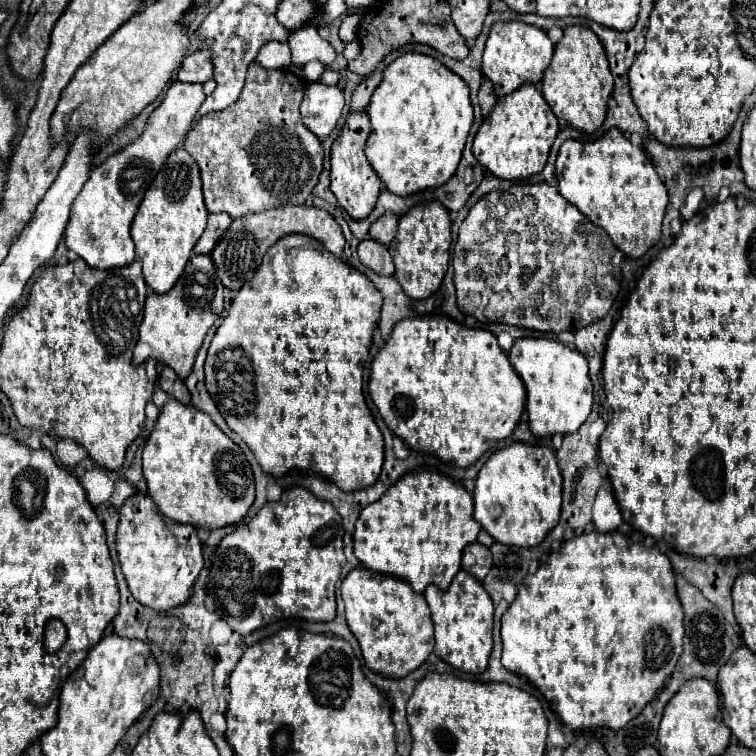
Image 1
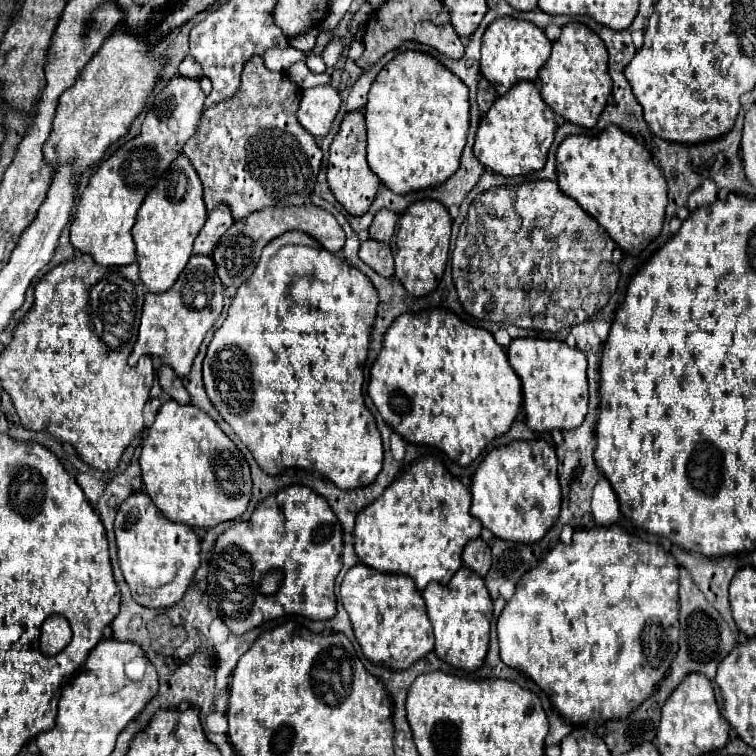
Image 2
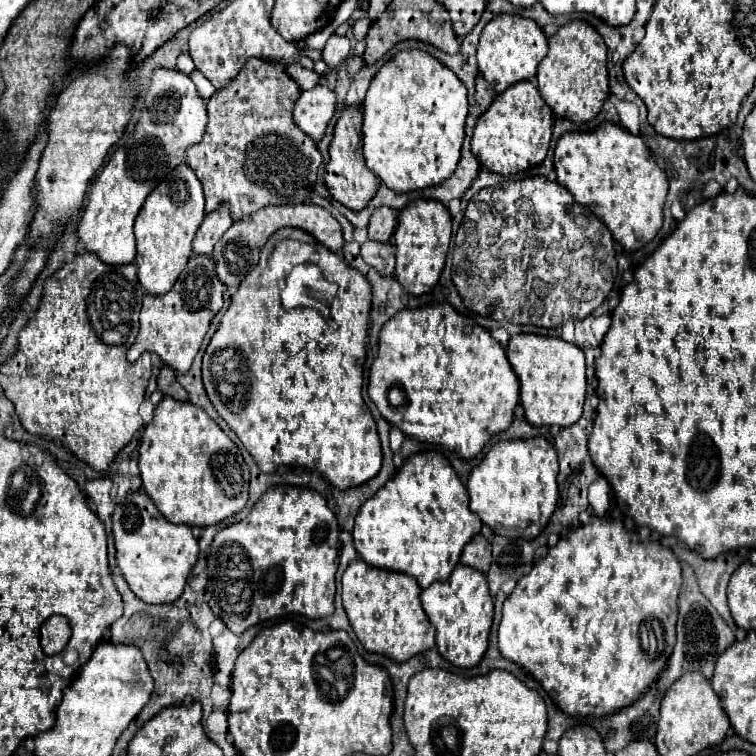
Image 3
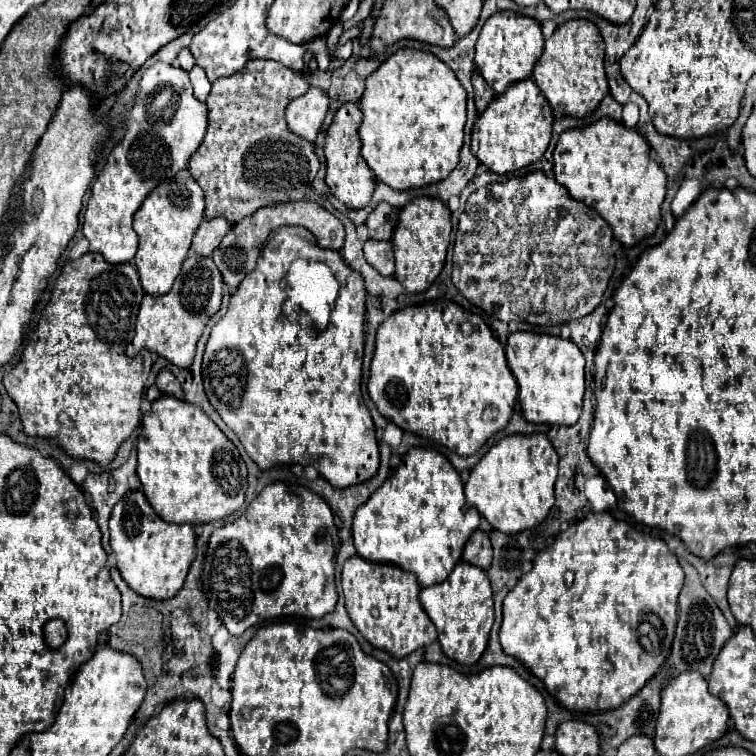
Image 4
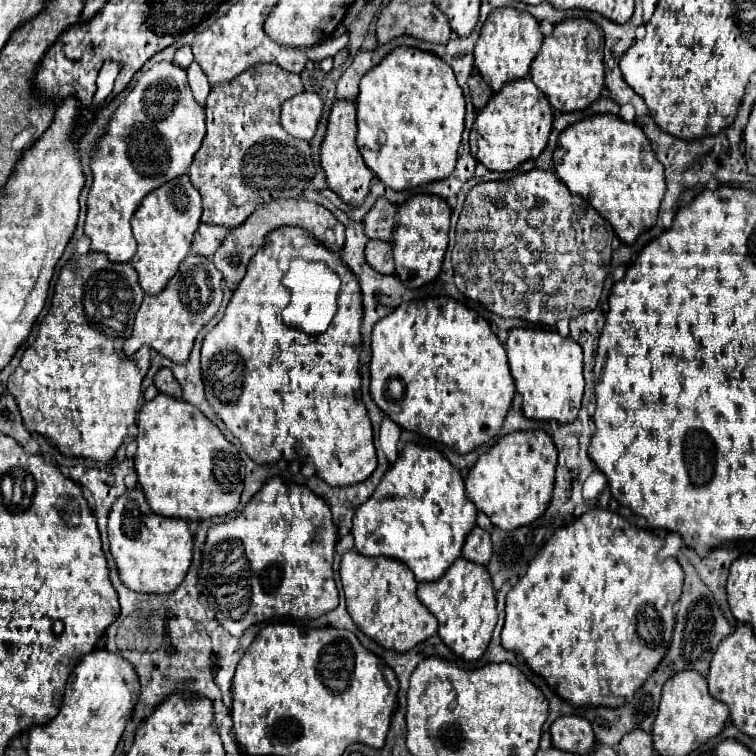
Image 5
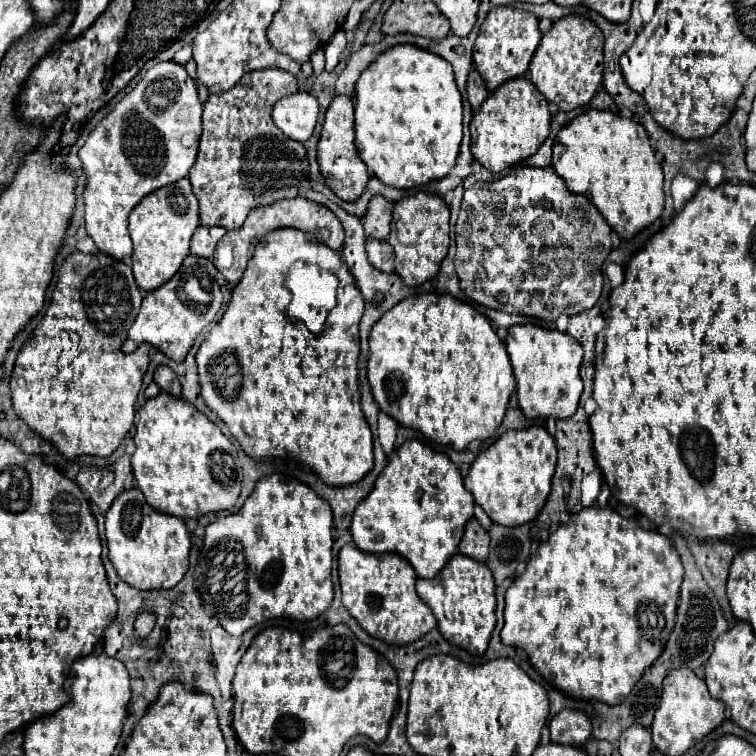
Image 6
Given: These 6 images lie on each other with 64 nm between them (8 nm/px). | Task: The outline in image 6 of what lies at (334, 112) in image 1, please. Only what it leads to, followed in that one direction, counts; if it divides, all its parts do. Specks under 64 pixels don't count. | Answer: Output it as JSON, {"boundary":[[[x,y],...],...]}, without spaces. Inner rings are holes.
{"boundary":[[[296,92],[278,100],[272,110],[274,124],[296,142],[306,142],[312,136],[316,116],[318,102],[308,92]]]}

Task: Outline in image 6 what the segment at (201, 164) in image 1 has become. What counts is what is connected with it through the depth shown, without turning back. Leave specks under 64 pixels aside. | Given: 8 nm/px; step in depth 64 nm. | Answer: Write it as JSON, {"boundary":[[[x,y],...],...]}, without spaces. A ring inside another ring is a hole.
{"boundary":[[[268,68],[246,74],[226,94],[208,96],[202,114],[200,152],[188,174],[200,204],[202,226],[238,230],[252,208],[298,194],[308,174],[304,144],[284,136],[270,118],[274,102],[296,90],[298,84],[292,74]]]}

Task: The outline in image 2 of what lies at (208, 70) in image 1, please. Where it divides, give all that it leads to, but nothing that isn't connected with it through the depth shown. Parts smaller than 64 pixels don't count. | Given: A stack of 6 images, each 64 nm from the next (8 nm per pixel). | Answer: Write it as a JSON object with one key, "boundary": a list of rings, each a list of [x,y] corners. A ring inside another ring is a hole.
{"boundary":[[[186,56],[186,58],[180,62],[178,74],[180,74],[180,76],[186,76],[186,78],[200,78],[200,76],[204,76],[202,70],[200,70],[200,66],[194,62],[192,56]]]}

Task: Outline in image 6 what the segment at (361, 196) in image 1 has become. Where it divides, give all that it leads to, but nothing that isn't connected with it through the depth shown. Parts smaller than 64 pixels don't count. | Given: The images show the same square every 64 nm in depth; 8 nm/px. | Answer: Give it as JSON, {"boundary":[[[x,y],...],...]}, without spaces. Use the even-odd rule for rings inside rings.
{"boundary":[[[334,96],[326,110],[322,136],[318,140],[318,164],[328,188],[338,198],[352,202],[364,192],[370,174],[354,148],[354,104],[350,96]]]}

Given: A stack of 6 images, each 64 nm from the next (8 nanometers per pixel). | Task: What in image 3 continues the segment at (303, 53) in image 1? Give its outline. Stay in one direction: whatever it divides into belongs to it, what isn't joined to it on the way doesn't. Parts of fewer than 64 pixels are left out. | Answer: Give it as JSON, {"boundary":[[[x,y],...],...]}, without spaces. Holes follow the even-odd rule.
{"boundary":[[[332,34],[326,42],[326,48],[324,48],[324,60],[330,68],[336,68],[340,66],[346,56],[350,54],[350,40],[346,36],[338,36],[338,34]]]}

